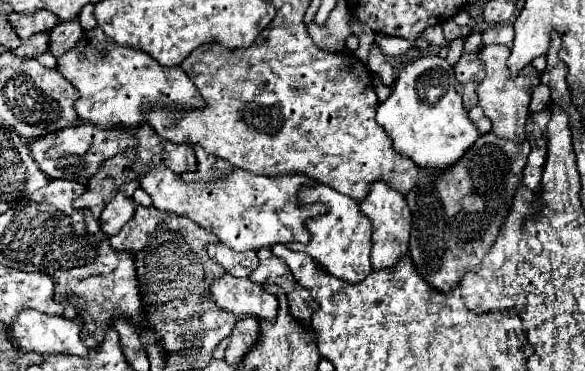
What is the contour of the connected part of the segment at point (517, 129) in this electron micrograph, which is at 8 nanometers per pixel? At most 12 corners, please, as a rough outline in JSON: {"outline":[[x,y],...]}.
{"outline":[[509,49],[479,51],[485,79],[479,105],[493,133],[525,141],[533,89],[533,65],[517,77],[507,67]]}

